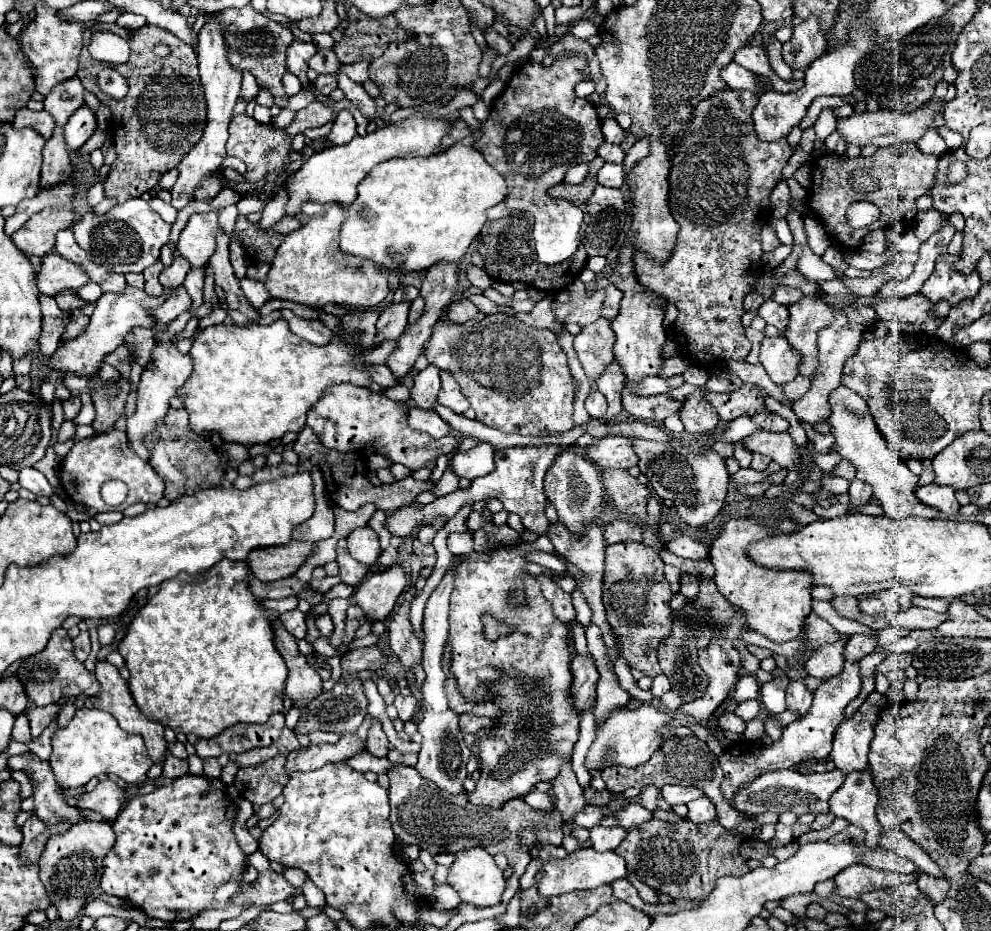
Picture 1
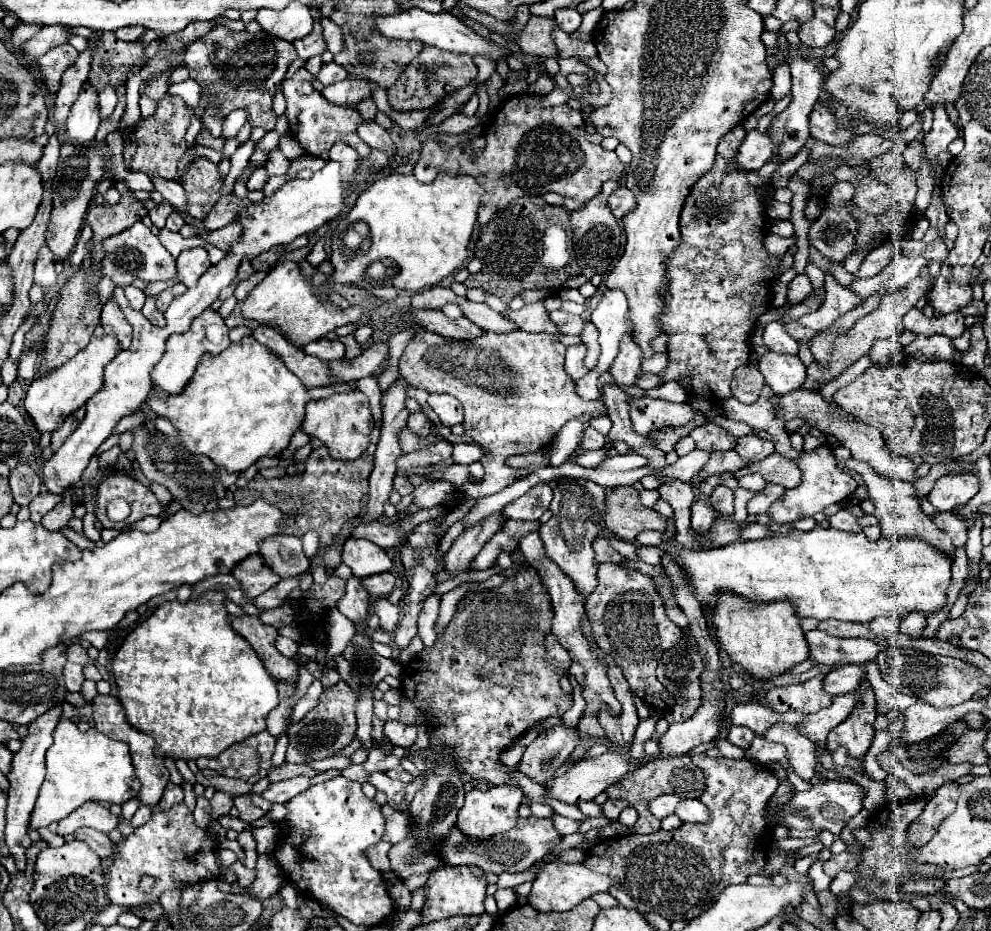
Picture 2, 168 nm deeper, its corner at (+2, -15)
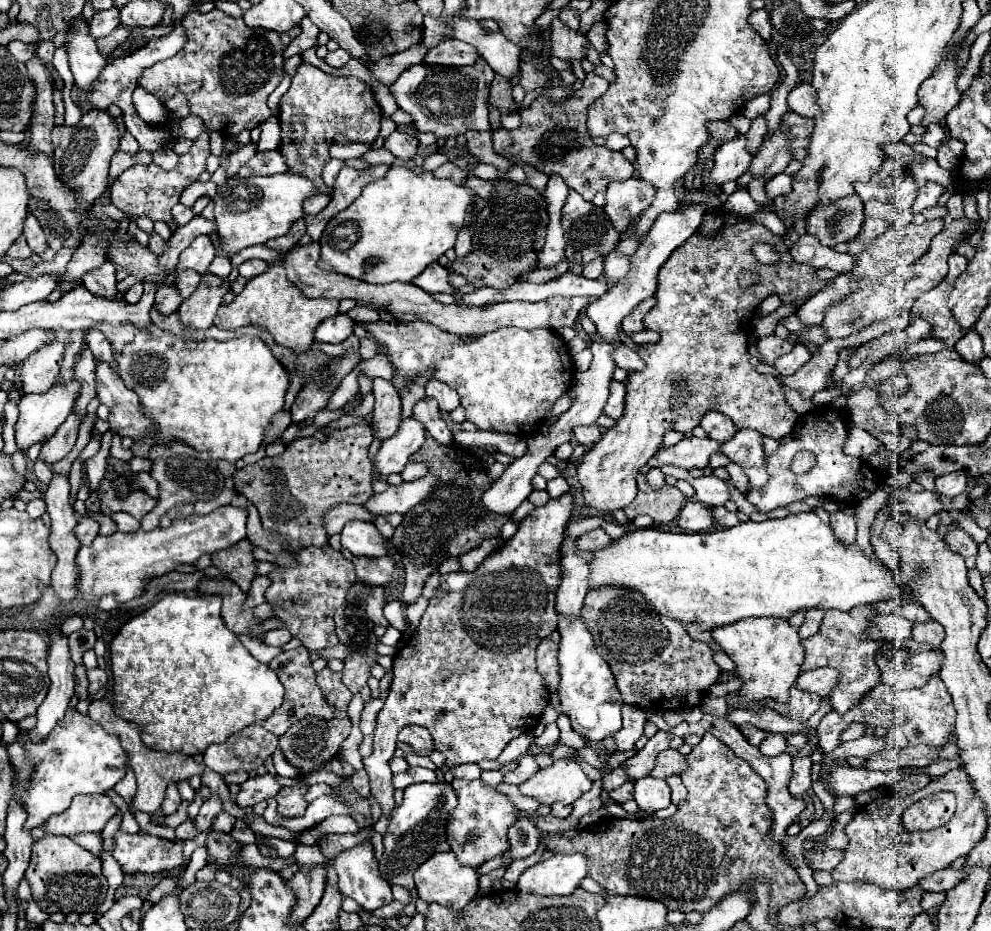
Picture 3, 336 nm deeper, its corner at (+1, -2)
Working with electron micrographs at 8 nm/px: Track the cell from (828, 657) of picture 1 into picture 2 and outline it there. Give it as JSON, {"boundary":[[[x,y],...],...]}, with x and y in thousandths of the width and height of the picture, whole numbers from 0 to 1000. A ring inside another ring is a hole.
{"boundary":[[[823,725],[807,736],[777,738],[773,744],[773,753],[785,766],[793,766],[797,762],[823,766],[840,757],[840,749],[831,742],[831,725]]]}

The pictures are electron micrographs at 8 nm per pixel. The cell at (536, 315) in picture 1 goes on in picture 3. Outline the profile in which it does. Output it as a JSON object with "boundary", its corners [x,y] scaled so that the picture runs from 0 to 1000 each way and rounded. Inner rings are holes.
{"boundary":[[[437,281],[421,299],[417,299],[417,305],[427,309],[433,316],[441,316],[441,314],[455,316],[455,305],[451,303],[451,296],[453,296],[453,292],[443,281]]]}

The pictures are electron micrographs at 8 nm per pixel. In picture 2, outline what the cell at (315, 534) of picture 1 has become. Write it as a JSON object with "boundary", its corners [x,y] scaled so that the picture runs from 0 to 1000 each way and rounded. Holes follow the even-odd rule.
{"boundary":[[[283,575],[283,577],[270,579],[268,583],[264,583],[262,594],[285,620],[307,615],[313,607],[311,598],[305,592],[305,579],[295,575],[289,575],[289,577]]]}

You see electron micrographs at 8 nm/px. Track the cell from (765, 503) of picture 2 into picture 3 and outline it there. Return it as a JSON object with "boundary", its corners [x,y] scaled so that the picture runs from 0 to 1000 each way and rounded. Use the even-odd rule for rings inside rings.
{"boundary":[[[746,462],[736,475],[728,477],[728,485],[750,503],[758,524],[772,522],[776,510],[770,498],[770,468],[762,462]]]}

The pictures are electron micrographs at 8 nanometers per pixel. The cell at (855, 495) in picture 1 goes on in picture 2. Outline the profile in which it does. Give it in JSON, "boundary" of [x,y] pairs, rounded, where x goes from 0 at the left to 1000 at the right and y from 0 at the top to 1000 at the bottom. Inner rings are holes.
{"boundary":[[[848,547],[844,553],[840,553],[838,557],[838,566],[848,568],[848,570],[858,570],[858,573],[866,573],[870,570],[870,564],[866,562],[866,555],[858,549],[858,547]]]}

